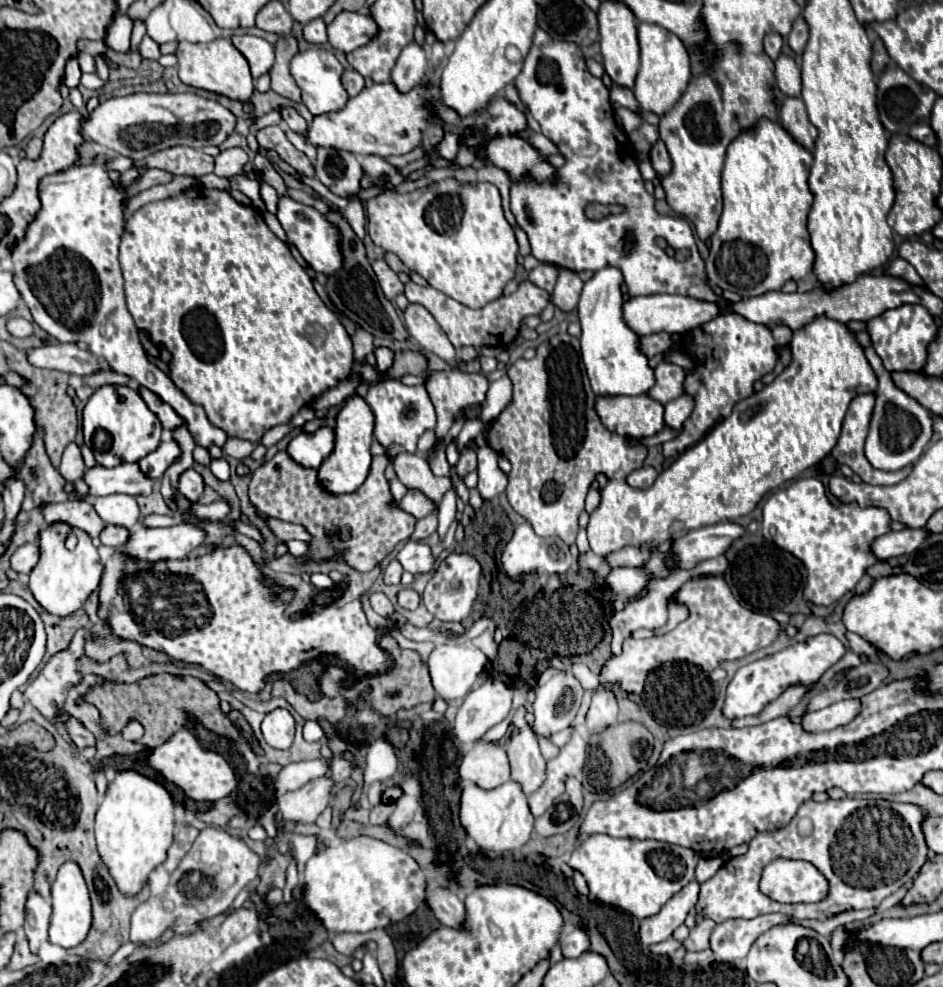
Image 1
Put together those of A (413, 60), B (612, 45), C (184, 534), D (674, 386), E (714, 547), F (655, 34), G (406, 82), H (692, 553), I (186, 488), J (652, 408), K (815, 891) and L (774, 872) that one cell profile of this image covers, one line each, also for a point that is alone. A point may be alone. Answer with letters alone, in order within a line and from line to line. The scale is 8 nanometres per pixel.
A G
B
C
D
E H
F
I
J
K L

